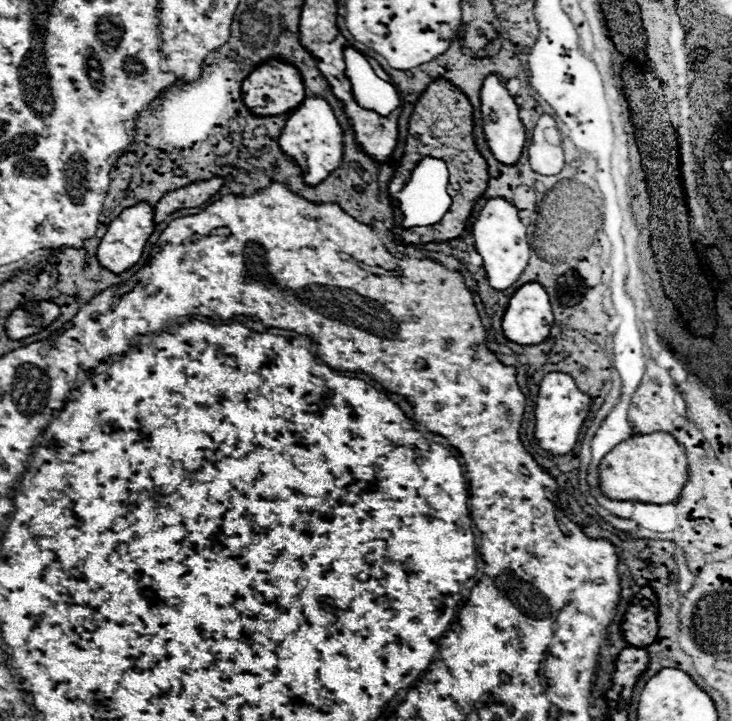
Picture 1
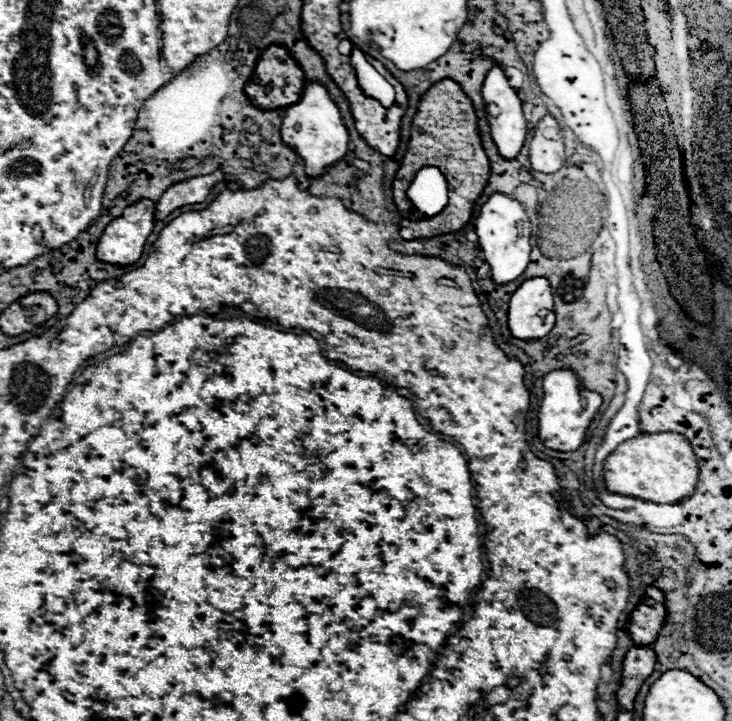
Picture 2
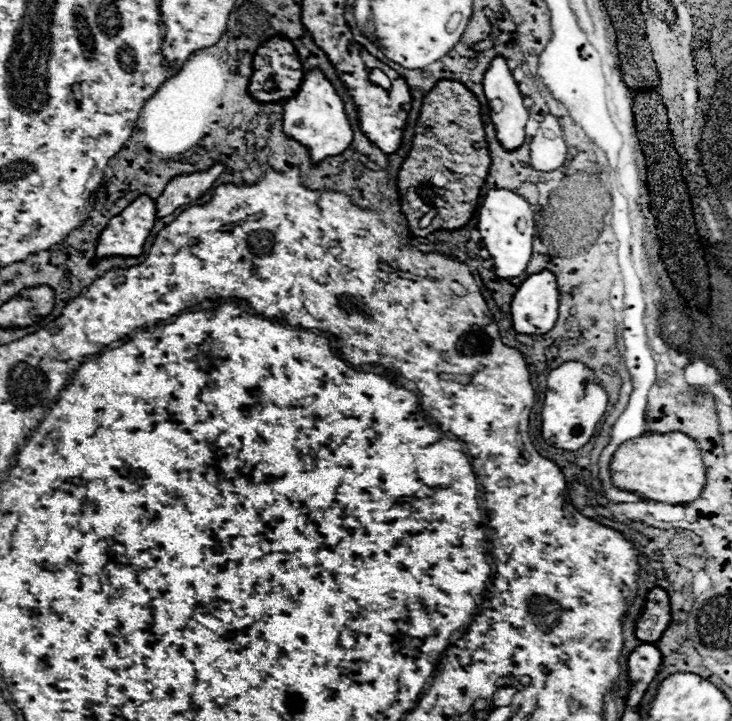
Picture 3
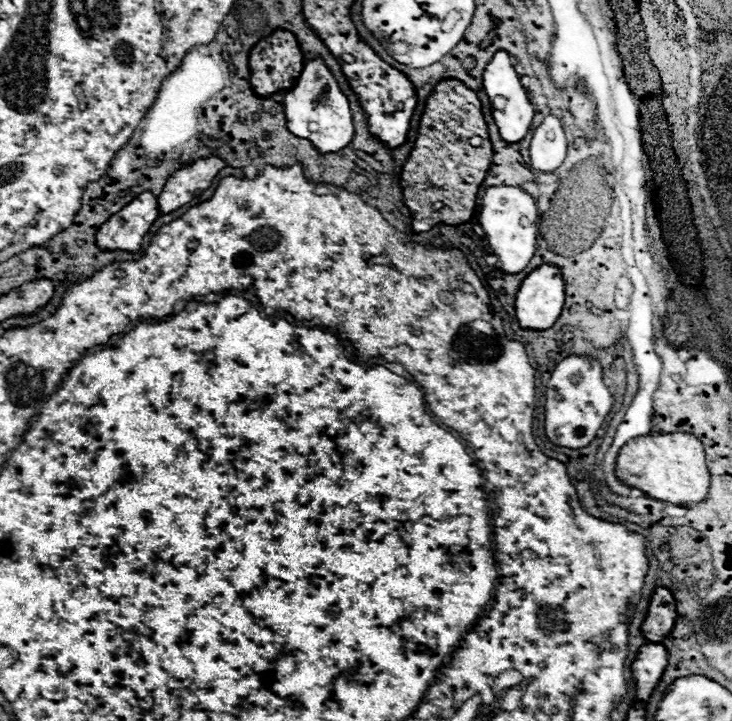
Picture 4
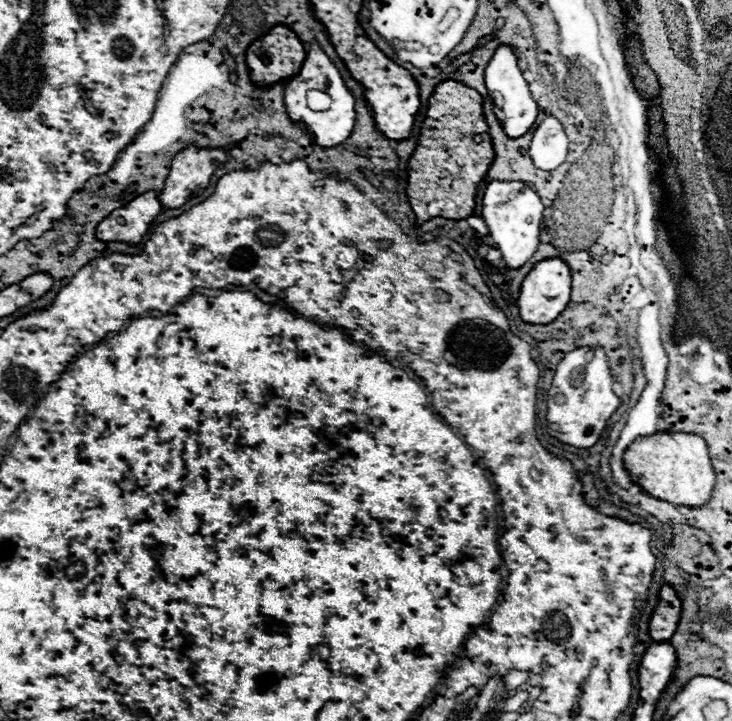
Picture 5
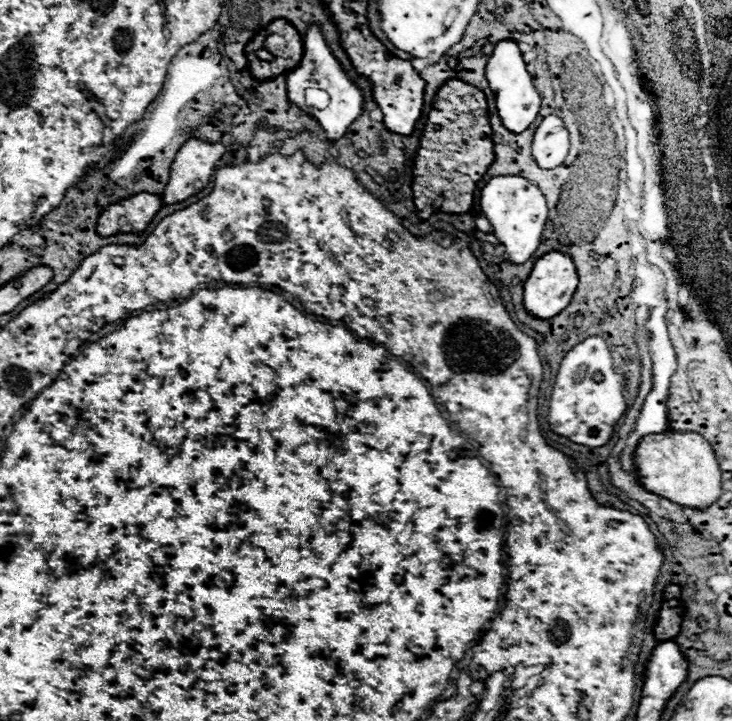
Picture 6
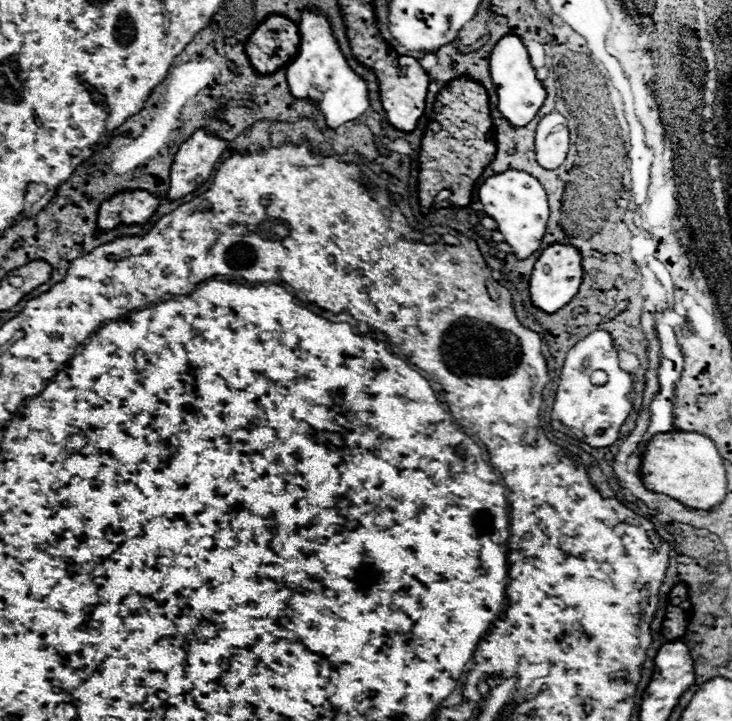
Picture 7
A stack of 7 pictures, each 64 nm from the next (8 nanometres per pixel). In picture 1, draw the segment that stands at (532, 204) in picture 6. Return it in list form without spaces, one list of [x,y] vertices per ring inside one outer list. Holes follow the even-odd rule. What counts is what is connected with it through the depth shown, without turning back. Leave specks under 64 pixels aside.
[[[504,198],[488,200],[472,224],[472,234],[476,238],[474,246],[478,254],[484,258],[484,268],[486,268],[490,286],[494,290],[504,290],[512,286],[518,280],[518,276],[524,272],[530,260],[528,232],[526,232],[526,226],[520,222],[516,206],[512,206]]]

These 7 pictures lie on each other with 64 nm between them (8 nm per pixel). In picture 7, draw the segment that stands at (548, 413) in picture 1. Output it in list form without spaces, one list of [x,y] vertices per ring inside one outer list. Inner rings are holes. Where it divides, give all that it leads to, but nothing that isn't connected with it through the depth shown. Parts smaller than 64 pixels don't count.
[[[596,330],[570,348],[562,366],[562,376],[552,412],[552,424],[556,420],[562,422],[562,426],[554,426],[556,430],[578,438],[594,448],[612,446],[620,436],[622,424],[632,412],[632,402],[628,400],[628,394],[634,388],[634,378],[620,368],[618,350],[612,342],[614,340],[606,330]],[[596,370],[604,370],[608,374],[608,382],[604,386],[596,386],[590,382],[590,376]]]

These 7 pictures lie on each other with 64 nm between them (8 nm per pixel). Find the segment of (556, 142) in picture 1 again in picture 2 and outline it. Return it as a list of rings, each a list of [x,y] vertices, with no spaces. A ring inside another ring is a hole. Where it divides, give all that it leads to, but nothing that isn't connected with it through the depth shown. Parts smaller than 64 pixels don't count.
[[[546,114],[530,142],[530,164],[536,172],[552,174],[564,166],[564,138],[554,116]]]

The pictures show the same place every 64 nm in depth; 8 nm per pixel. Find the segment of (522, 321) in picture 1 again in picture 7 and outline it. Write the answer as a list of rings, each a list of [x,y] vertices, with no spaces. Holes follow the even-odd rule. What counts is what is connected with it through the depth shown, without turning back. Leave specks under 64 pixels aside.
[[[550,244],[538,258],[532,278],[530,278],[530,294],[532,294],[532,302],[542,308],[544,312],[556,312],[562,306],[566,306],[578,292],[580,284],[584,278],[584,270],[582,270],[582,254],[576,246],[570,244]]]

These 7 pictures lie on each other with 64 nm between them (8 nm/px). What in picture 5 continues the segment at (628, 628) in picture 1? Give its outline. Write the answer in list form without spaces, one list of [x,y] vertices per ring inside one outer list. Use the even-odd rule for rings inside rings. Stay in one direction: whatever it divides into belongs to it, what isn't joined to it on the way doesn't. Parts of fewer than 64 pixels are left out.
[[[662,586],[660,596],[664,596],[664,600],[658,598],[658,606],[654,608],[654,614],[650,618],[650,636],[656,642],[666,642],[676,632],[682,614],[682,602],[672,586]]]

